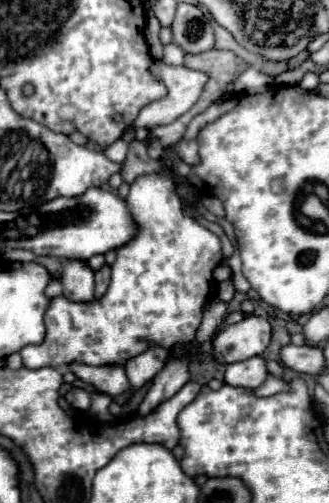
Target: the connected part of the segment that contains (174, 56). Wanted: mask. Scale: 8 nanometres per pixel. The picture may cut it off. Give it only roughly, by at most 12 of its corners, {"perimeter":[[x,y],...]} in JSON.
{"perimeter":[[175,43],[163,45],[163,63],[183,65],[185,53]]}

